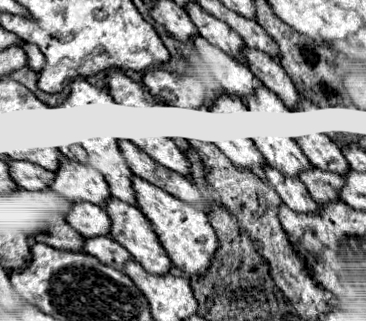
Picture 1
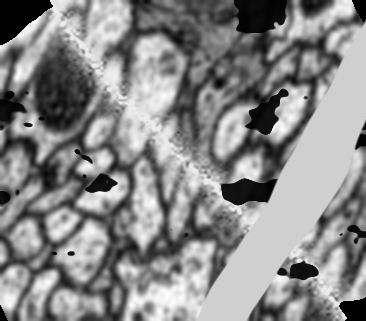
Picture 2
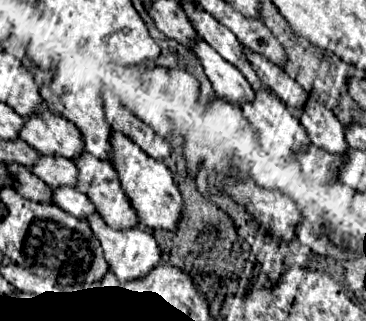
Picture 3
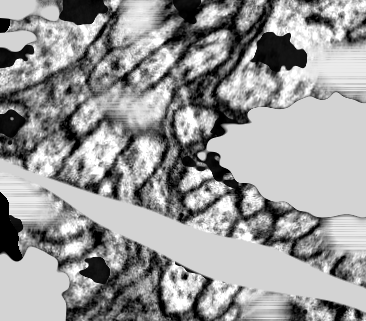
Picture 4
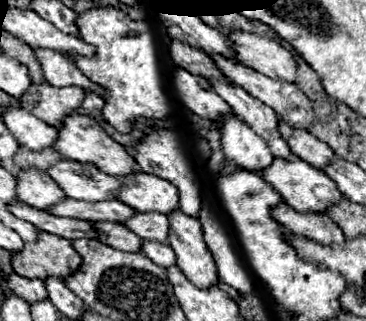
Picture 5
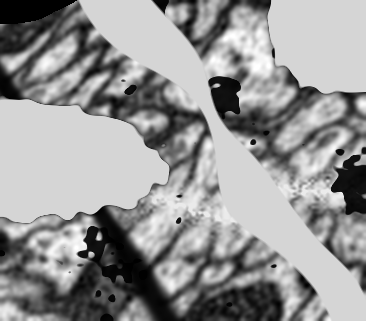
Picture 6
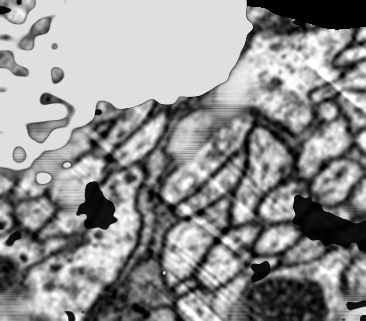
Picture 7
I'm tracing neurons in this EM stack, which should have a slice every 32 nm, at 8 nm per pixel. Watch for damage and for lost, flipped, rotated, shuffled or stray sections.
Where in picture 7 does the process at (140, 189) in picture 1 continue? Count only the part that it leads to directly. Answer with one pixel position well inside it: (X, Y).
(188, 243)

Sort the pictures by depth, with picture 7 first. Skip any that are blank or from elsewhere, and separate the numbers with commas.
7, 6, 5, 4, 3, 2, 1

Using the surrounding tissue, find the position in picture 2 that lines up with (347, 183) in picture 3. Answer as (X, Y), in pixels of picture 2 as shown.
(329, 32)

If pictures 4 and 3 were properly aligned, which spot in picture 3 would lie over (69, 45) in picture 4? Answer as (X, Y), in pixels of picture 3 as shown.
(315, 23)

